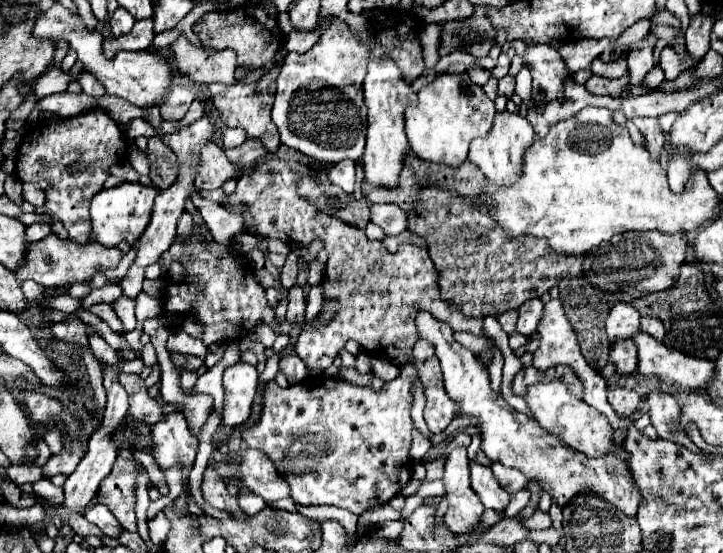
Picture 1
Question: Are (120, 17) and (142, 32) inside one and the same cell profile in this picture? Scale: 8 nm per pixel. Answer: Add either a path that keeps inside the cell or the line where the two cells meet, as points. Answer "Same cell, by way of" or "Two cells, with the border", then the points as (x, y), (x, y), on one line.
Two cells, with the border (110, 35), (113, 37), (118, 37), (128, 34), (128, 32), (132, 30), (134, 24), (137, 21)

